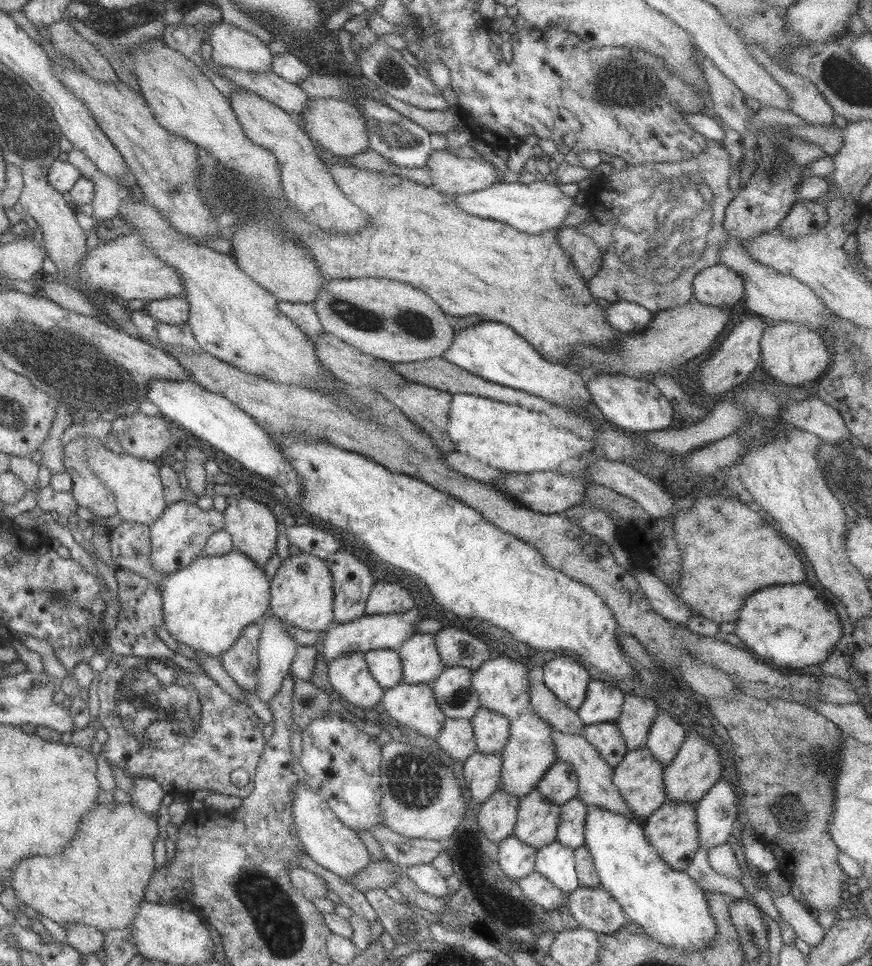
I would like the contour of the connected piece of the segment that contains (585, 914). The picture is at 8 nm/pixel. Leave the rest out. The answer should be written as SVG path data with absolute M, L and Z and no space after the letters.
M580 886L566 895L566 906L580 927L597 934L615 934L628 924L621 905L602 886Z

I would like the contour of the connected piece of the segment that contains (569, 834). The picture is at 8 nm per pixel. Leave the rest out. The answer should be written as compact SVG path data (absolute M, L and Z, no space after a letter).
M577 796L561 806L560 825L556 841L570 848L585 846L584 821L588 815L588 805Z

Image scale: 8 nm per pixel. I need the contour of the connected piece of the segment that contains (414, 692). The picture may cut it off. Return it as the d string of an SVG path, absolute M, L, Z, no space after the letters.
M398 683L384 691L381 700L386 714L413 735L437 738L447 716L436 702L433 687L426 683Z

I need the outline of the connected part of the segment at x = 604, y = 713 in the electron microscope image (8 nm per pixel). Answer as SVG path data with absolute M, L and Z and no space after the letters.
M591 680L586 698L577 710L578 716L586 725L615 723L621 715L625 695L620 688L606 685L600 680Z

